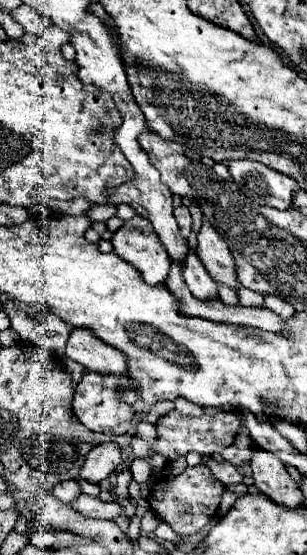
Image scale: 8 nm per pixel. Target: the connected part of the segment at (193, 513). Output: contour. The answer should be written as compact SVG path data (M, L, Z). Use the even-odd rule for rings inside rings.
M201 463L195 467L188 466L177 477L167 475L167 477L161 477L161 479L153 481L153 485L149 487L149 507L175 533L179 533L179 535L193 535L193 533L201 531L203 527L207 527L211 523L211 519L217 515L217 509L219 509L221 495L223 495L224 490L225 486L221 485L213 477L210 469Z

